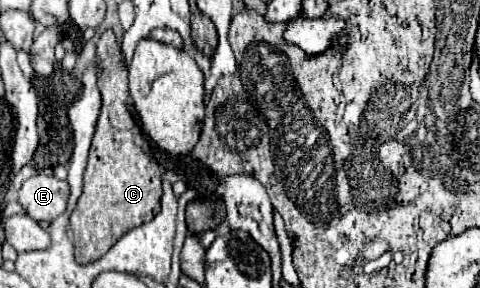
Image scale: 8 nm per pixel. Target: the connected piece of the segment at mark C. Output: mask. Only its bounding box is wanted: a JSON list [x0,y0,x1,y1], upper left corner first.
[69,30,161,264]

